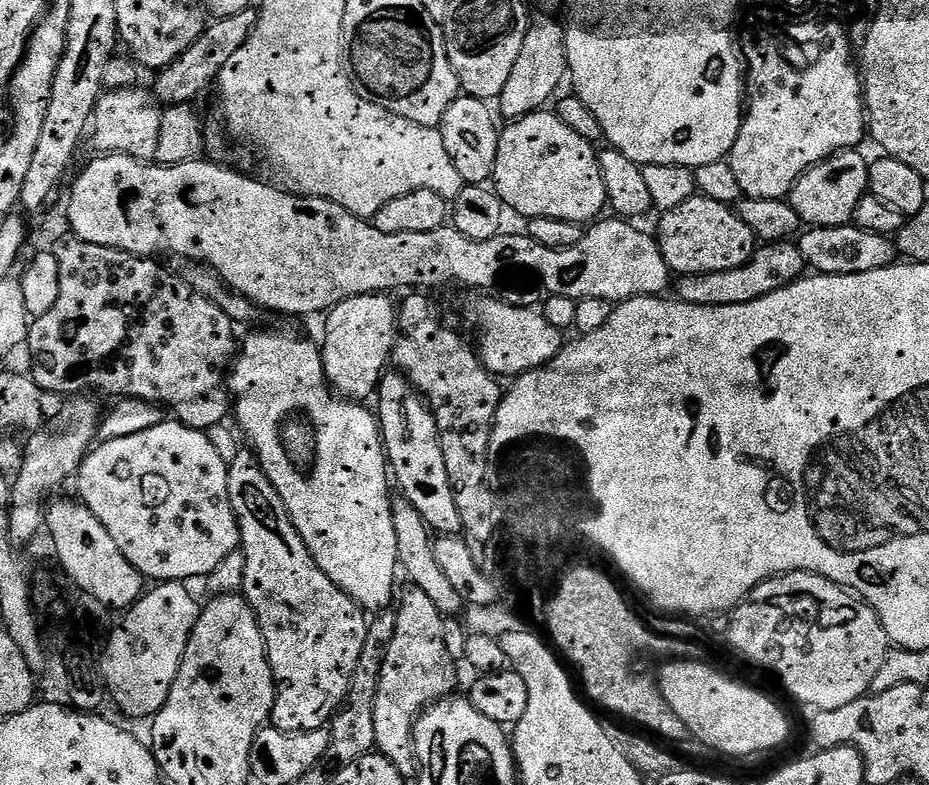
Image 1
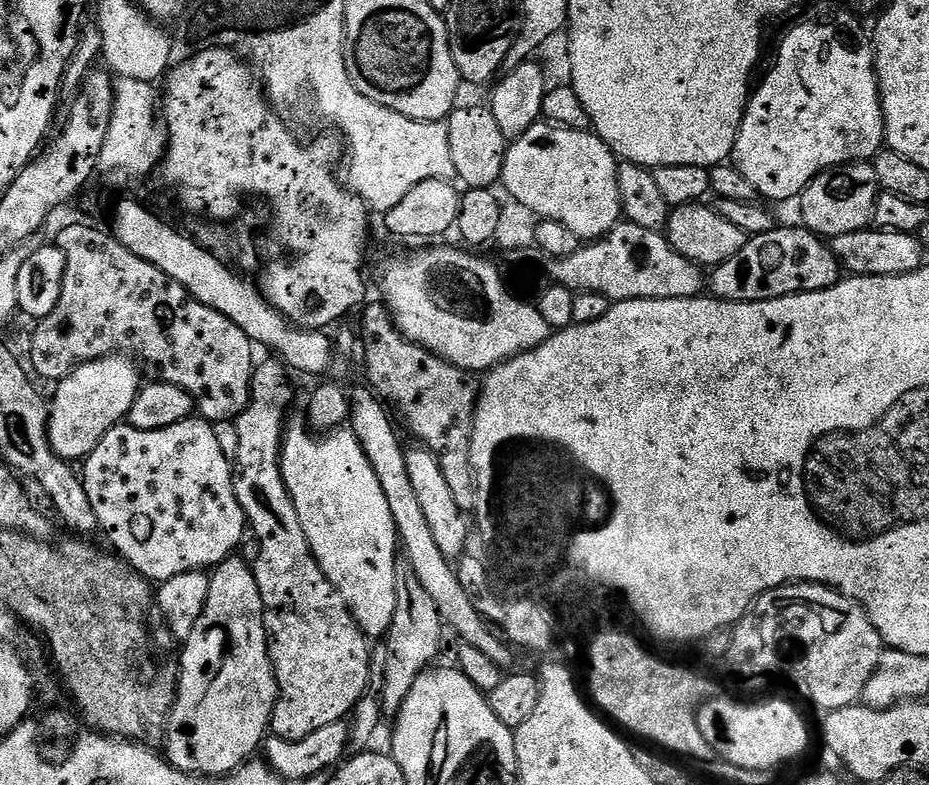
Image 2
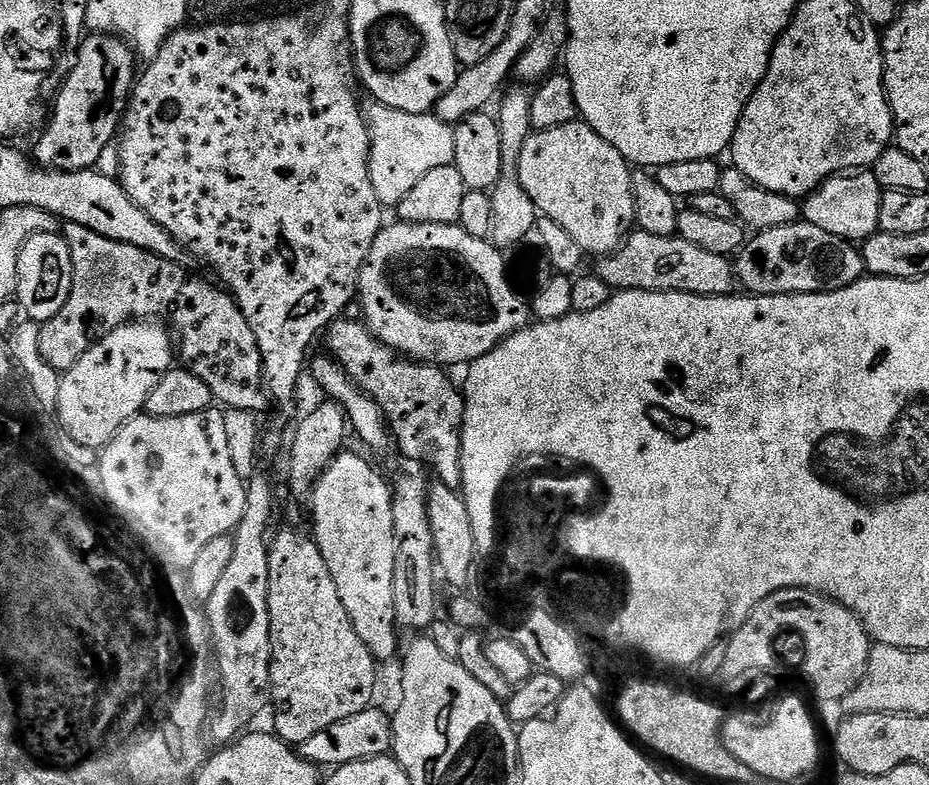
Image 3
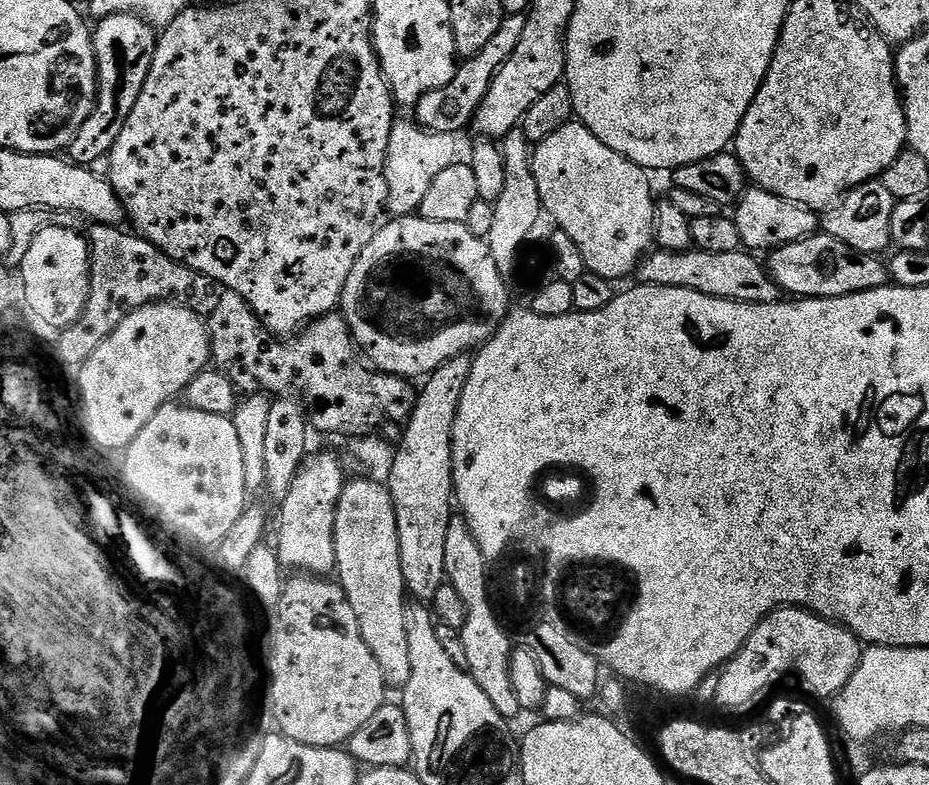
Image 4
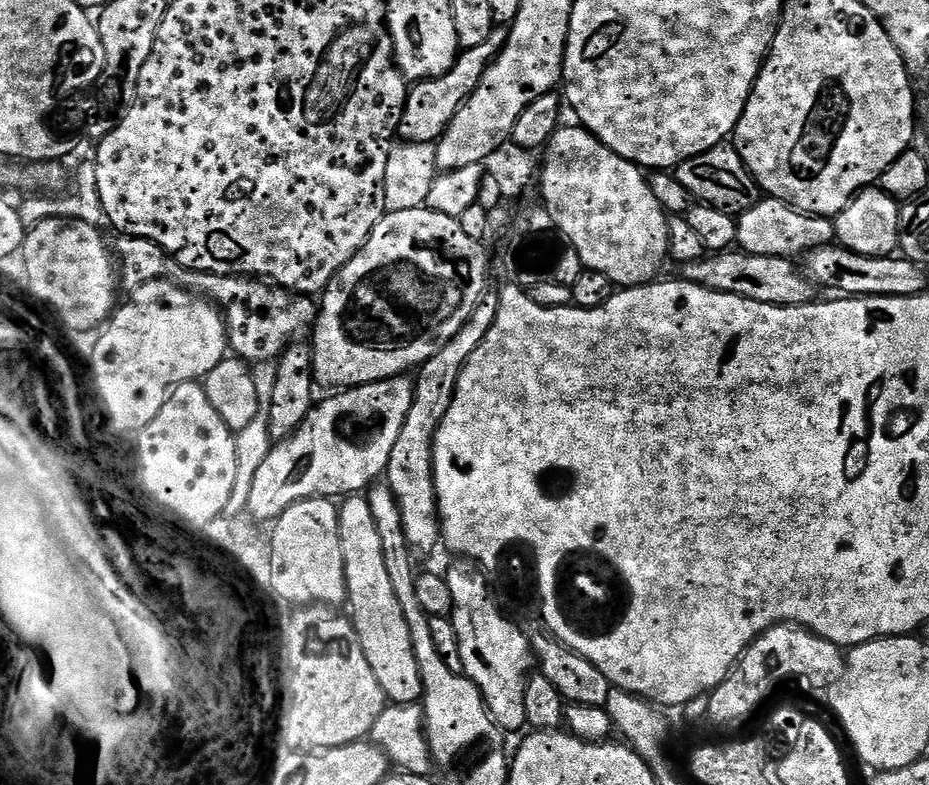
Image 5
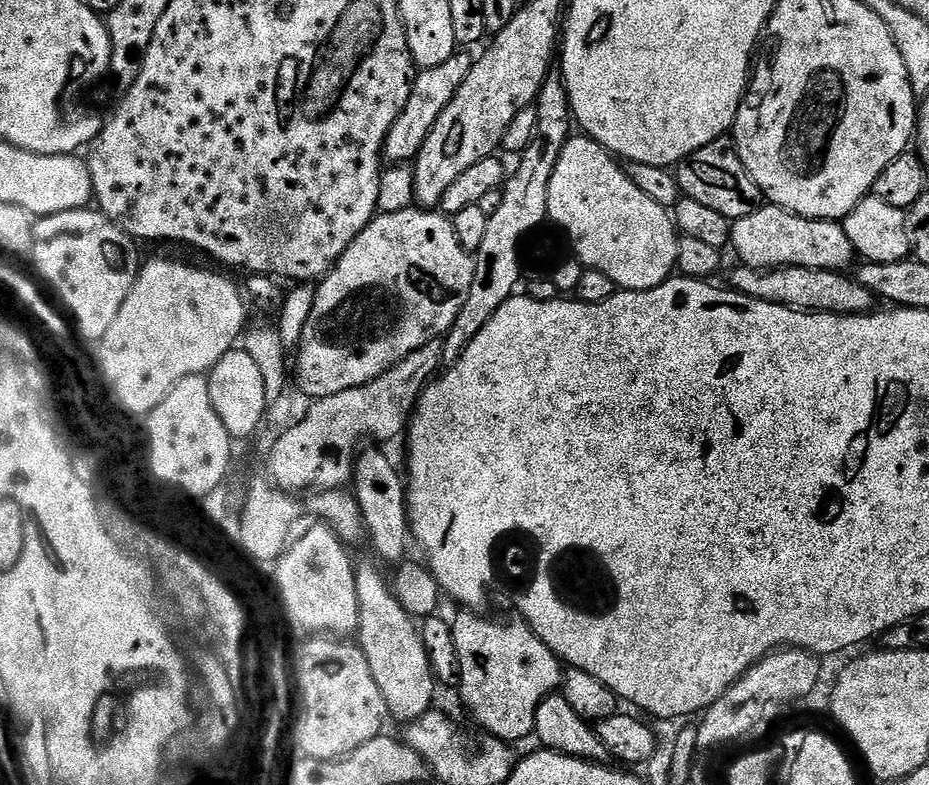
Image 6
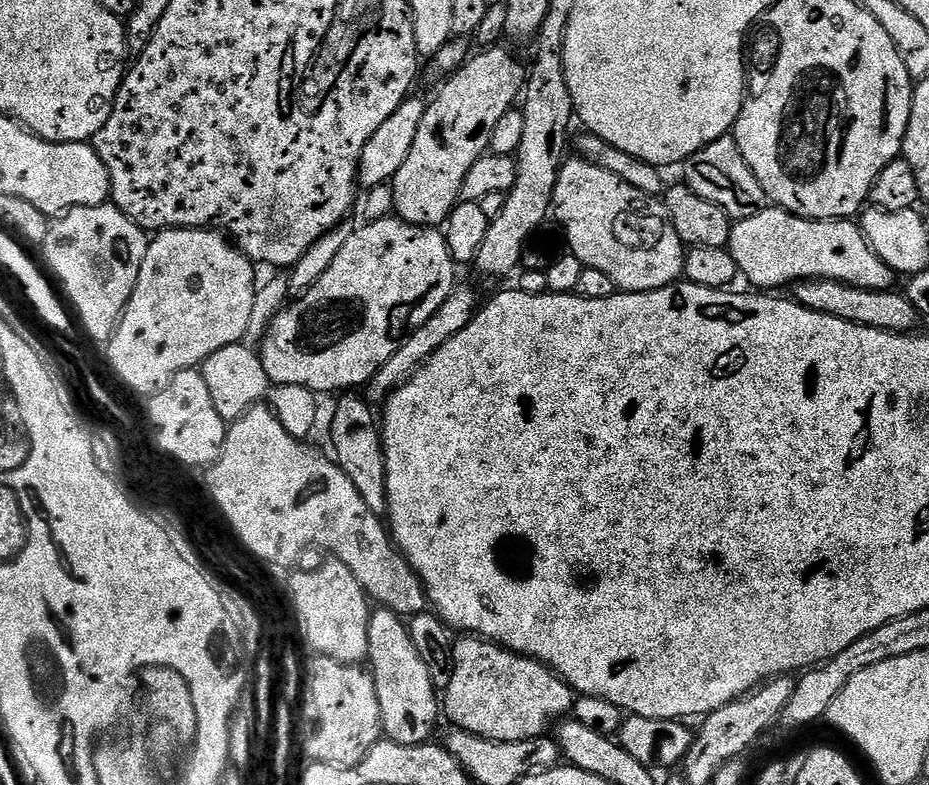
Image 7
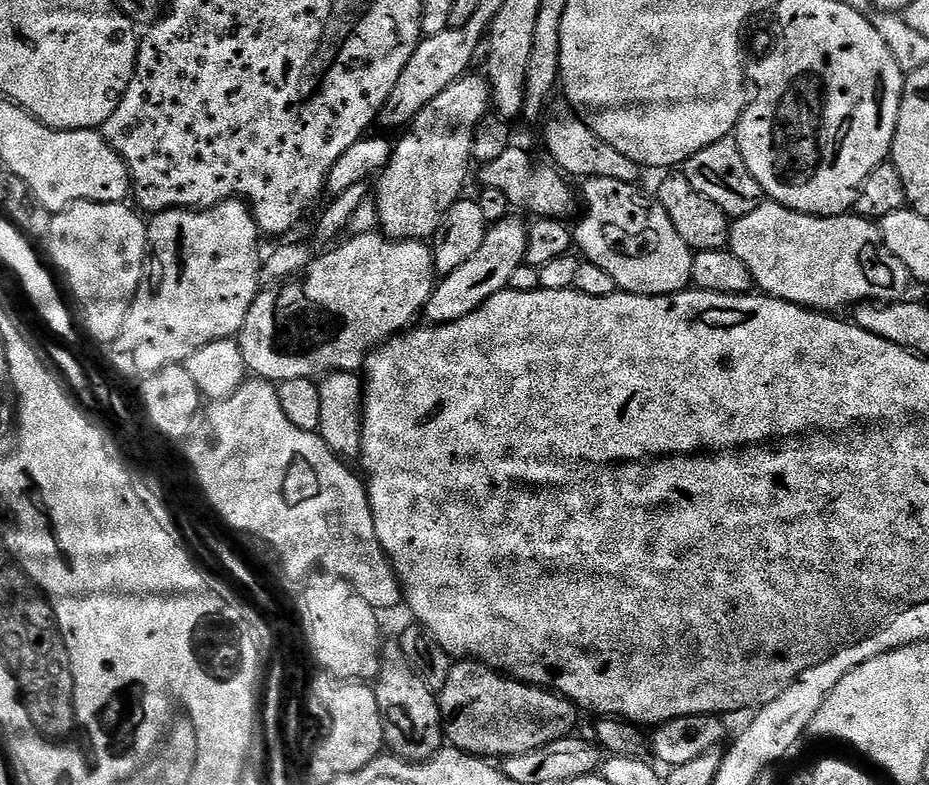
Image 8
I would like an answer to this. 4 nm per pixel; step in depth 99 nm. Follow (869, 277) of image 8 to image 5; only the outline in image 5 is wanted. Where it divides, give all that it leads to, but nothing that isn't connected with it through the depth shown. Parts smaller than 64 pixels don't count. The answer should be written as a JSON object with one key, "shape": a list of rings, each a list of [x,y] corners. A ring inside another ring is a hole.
{"shape":[[[764,198],[750,210],[740,213],[736,238],[739,247],[750,254],[800,258],[816,248],[829,247],[834,240],[834,224],[831,219],[800,212],[783,200]]]}

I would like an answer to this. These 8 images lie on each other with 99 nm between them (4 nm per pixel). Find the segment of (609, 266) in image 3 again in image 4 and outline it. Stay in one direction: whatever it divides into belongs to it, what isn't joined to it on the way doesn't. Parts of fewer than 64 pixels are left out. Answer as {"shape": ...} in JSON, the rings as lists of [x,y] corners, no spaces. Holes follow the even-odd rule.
{"shape":[[[693,247],[687,252],[653,251],[640,261],[638,276],[643,283],[658,286],[678,286],[698,290],[707,296],[737,300],[747,304],[775,304],[781,299],[780,285],[768,275],[767,267],[755,260],[748,250],[730,254],[710,254]]]}

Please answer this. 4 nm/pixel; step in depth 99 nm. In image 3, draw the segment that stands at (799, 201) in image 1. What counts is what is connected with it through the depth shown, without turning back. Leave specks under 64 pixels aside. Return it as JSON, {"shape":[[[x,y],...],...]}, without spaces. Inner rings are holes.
{"shape":[[[853,170],[847,174],[831,176],[803,201],[803,223],[818,226],[818,230],[826,230],[826,234],[834,234],[843,240],[866,241],[880,231],[884,193],[872,170]]]}

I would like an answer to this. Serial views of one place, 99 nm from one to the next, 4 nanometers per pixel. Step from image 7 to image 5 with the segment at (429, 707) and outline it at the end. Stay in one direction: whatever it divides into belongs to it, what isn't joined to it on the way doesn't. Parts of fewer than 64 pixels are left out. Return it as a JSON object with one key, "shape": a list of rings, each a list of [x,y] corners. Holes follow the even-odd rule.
{"shape":[[[360,494],[347,497],[339,509],[342,554],[348,583],[347,603],[352,604],[350,619],[356,626],[362,650],[366,650],[370,670],[374,670],[374,678],[378,678],[378,686],[382,686],[385,697],[394,704],[415,704],[423,697],[424,683],[398,594],[394,594],[394,585],[386,570],[386,554],[382,554],[382,538],[378,535],[374,513],[367,499]]]}

